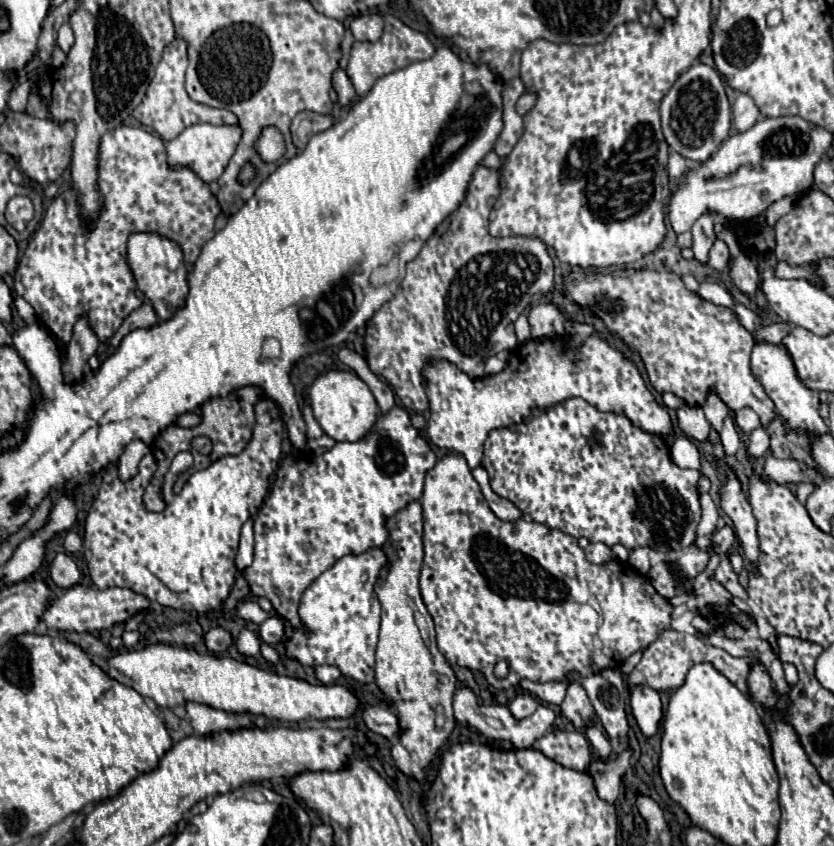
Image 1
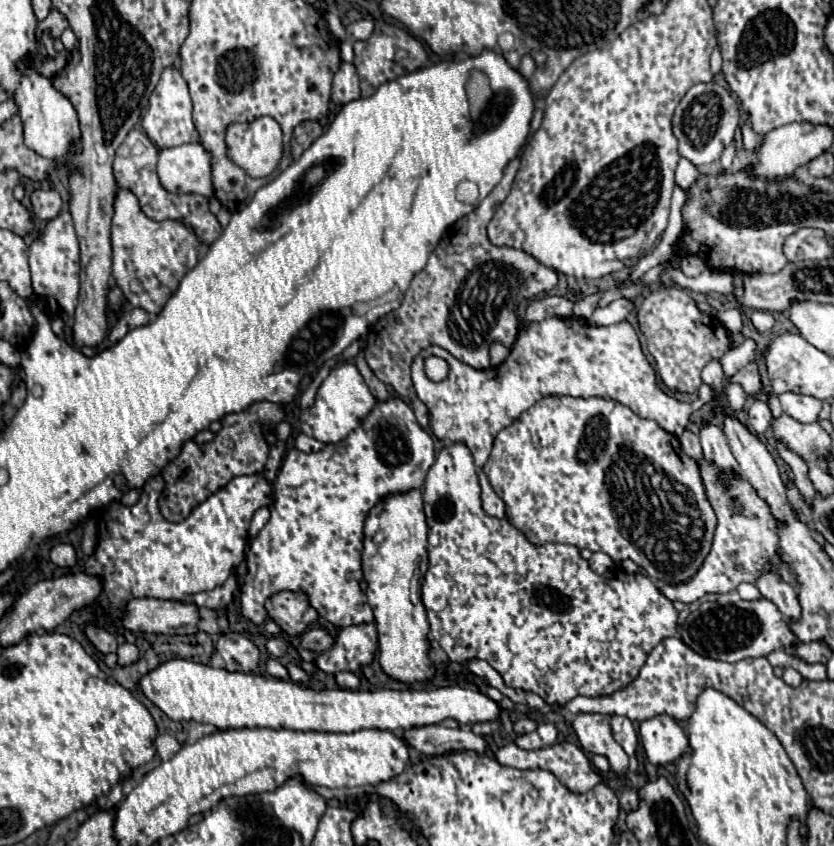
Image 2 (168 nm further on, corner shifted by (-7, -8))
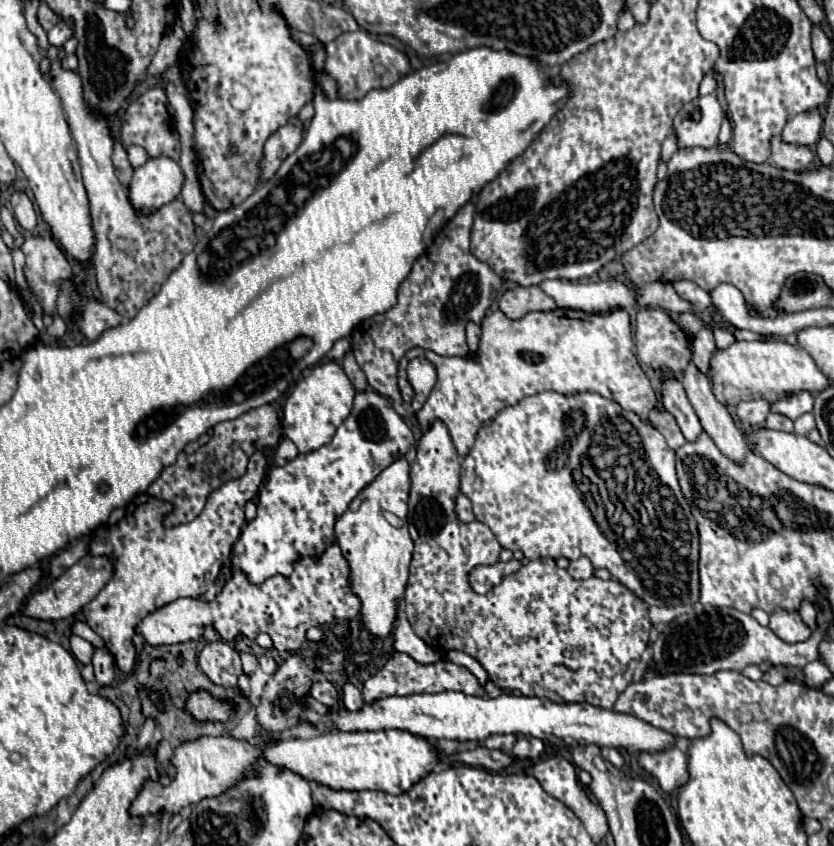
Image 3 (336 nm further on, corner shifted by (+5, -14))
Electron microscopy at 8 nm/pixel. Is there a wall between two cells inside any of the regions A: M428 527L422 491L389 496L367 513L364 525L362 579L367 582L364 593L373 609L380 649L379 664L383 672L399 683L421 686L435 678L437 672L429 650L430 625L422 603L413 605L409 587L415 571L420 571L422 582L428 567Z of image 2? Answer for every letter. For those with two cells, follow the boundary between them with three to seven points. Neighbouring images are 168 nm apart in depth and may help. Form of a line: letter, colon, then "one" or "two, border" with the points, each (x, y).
A: one

